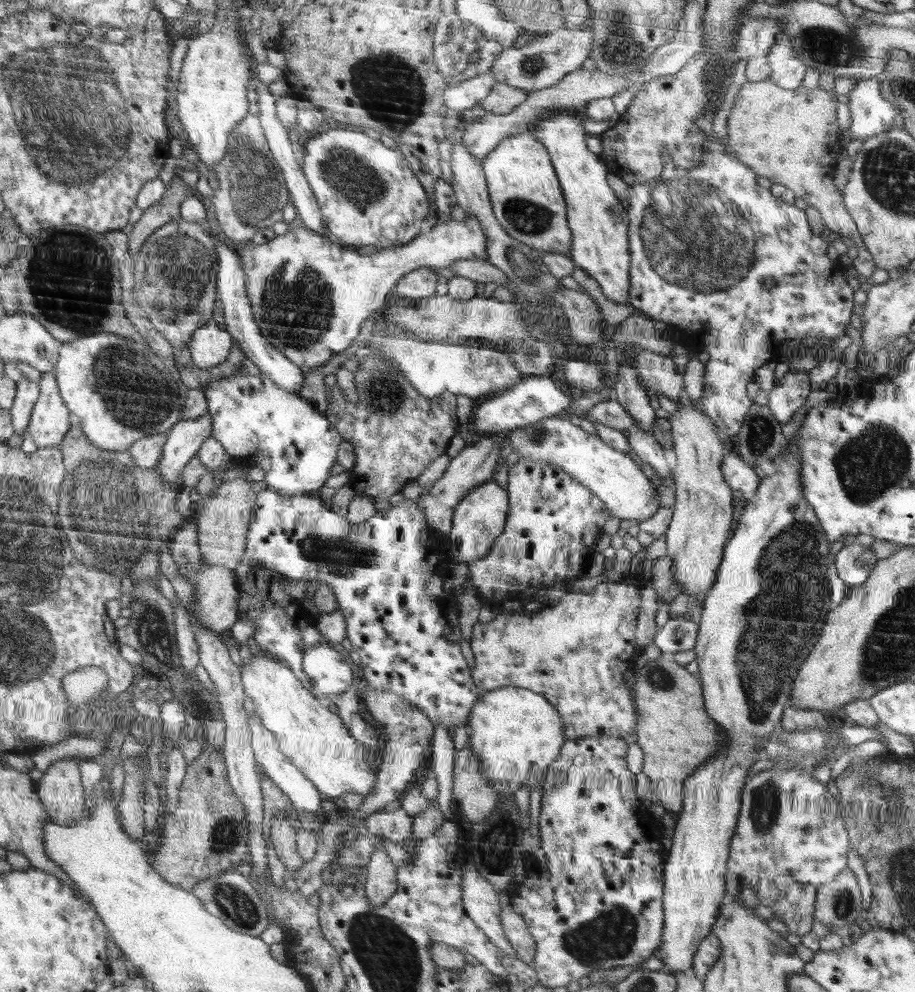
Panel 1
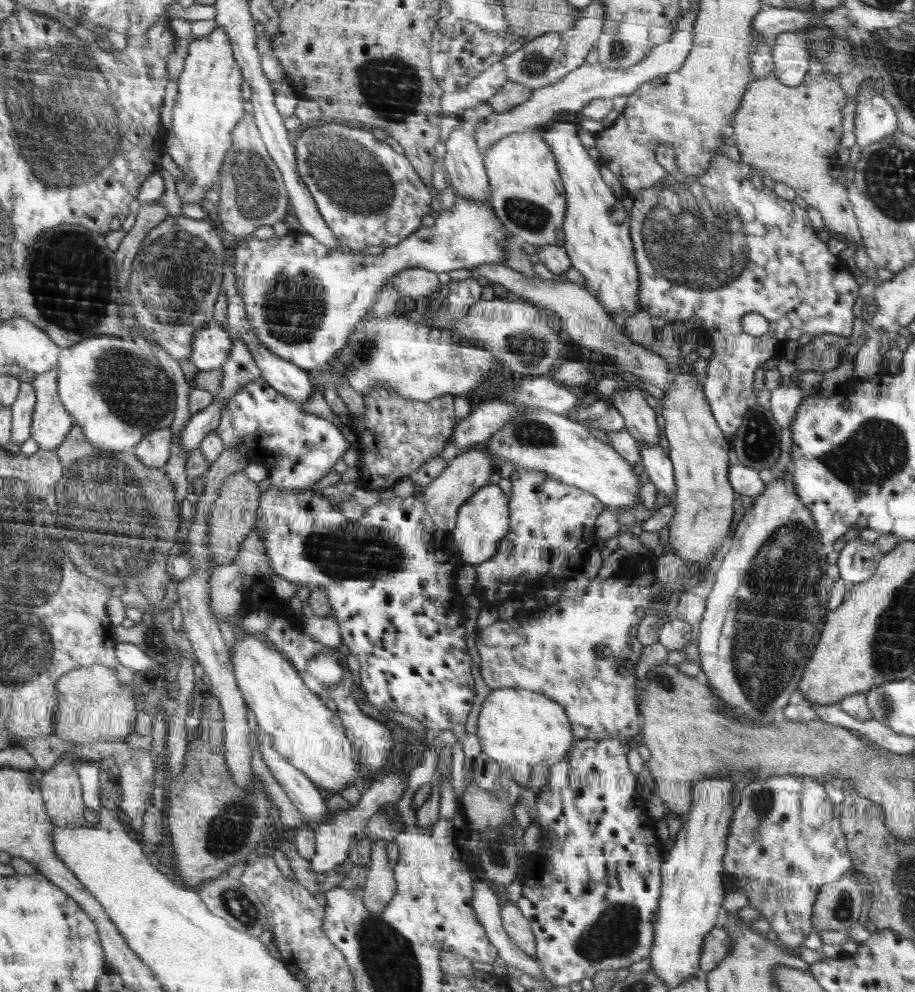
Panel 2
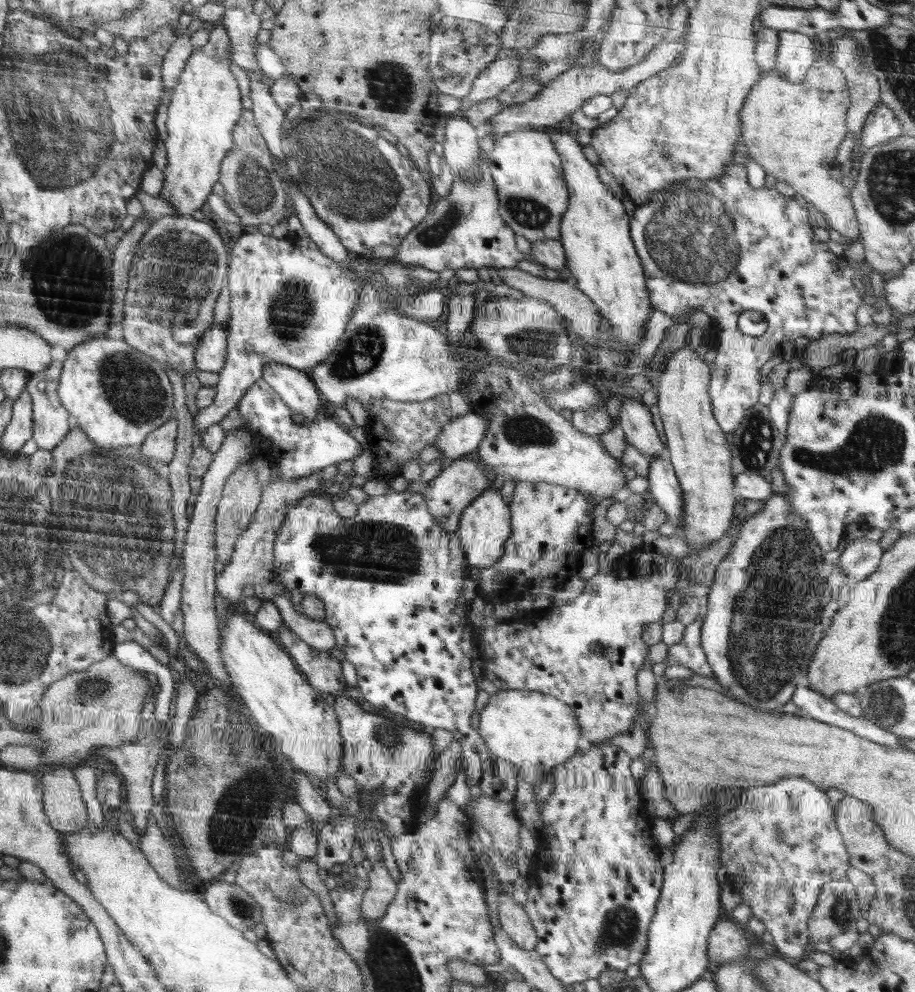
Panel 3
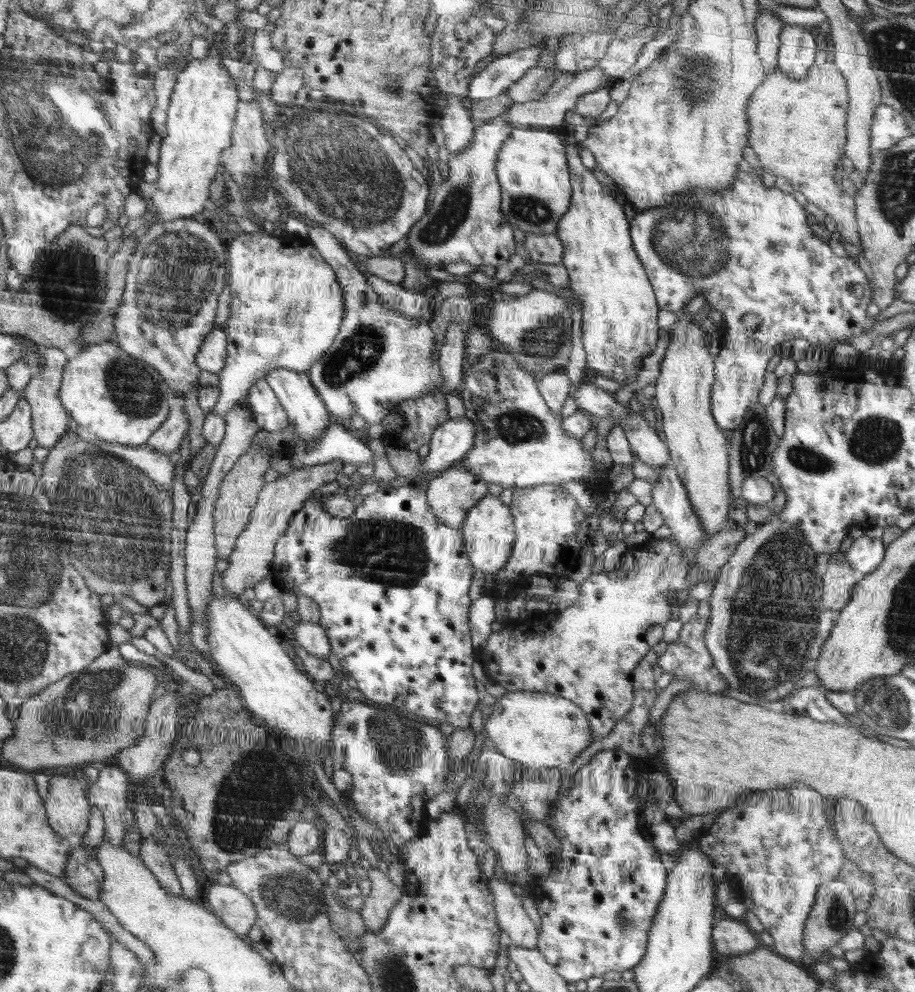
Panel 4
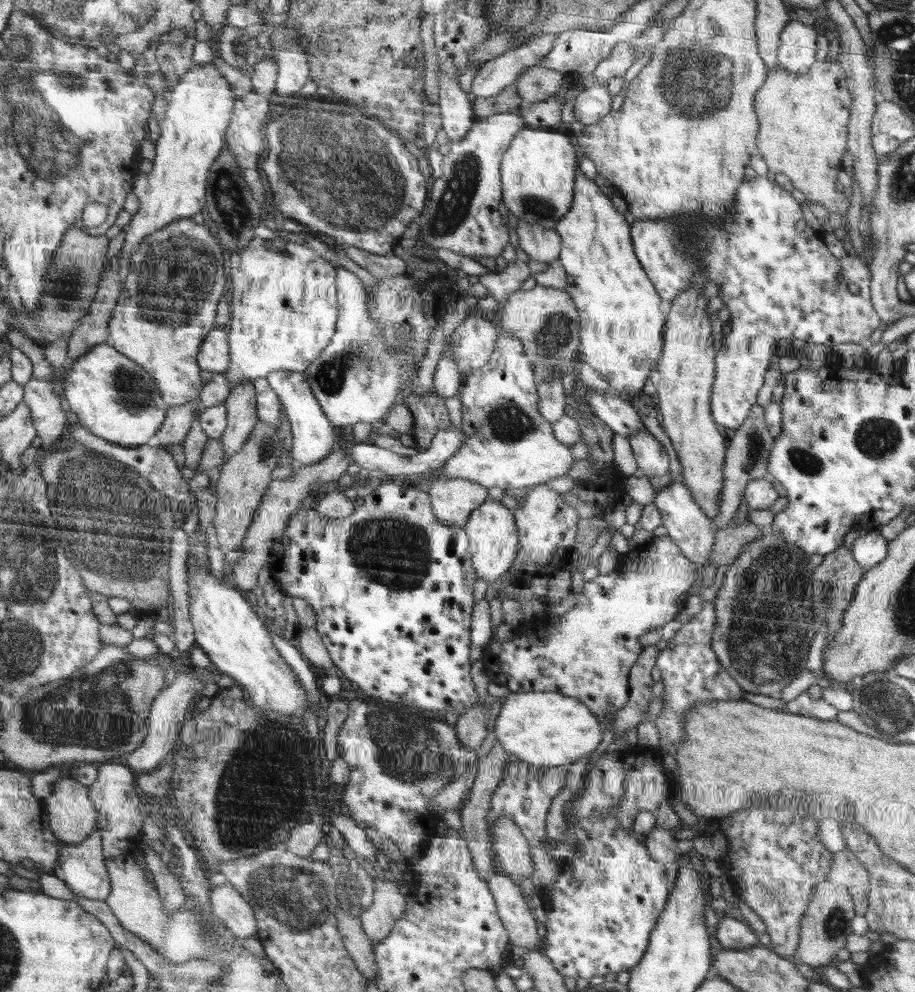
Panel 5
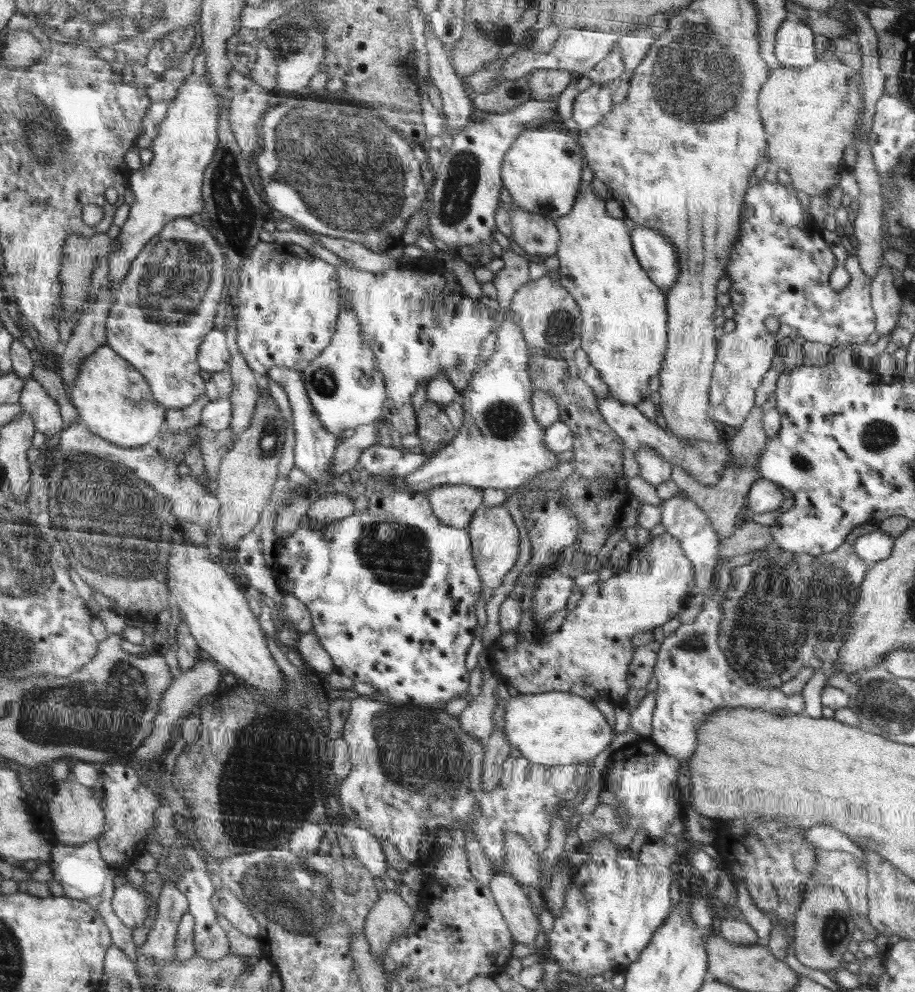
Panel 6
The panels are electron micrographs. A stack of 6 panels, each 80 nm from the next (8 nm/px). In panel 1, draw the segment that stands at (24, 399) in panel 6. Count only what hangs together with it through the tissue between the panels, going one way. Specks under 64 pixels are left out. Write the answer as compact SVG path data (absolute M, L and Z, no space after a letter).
M42 372L39 387L43 390L33 406L27 426L26 436L32 438L38 449L53 447L63 442L64 435L70 430L70 414L60 396L54 372Z

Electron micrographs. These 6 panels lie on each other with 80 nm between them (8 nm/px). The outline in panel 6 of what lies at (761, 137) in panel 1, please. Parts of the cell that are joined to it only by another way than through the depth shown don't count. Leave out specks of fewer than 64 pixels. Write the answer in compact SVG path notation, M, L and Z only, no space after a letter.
M826 50L816 63L802 68L772 69L760 89L757 107L766 131L768 158L772 168L783 168L798 191L822 196L851 169L844 163L844 151L856 138L863 110L861 72L853 70Z

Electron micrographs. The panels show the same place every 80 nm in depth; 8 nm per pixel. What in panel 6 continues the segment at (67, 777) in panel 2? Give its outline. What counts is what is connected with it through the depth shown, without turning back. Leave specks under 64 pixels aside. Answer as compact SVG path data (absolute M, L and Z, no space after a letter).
M67 778L62 781L58 792L47 800L51 825L58 842L65 845L81 845L96 841L106 832L104 830L105 812L100 808L96 798L92 798L90 787L81 785L78 781Z

